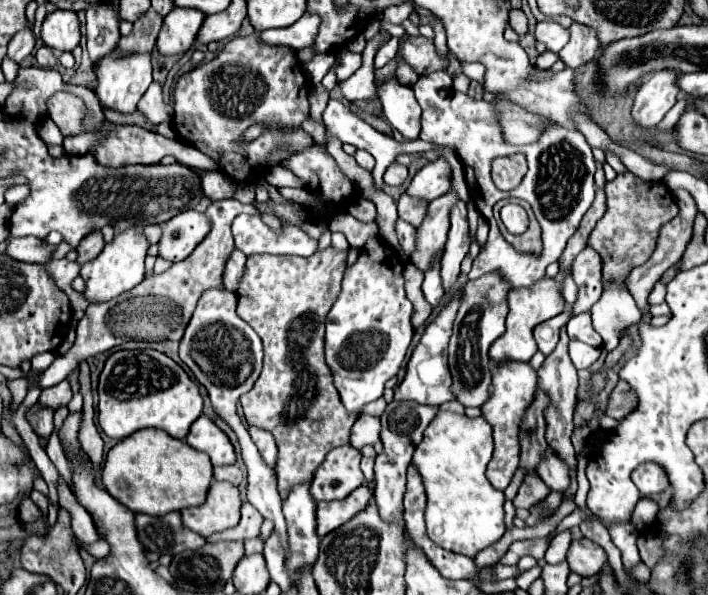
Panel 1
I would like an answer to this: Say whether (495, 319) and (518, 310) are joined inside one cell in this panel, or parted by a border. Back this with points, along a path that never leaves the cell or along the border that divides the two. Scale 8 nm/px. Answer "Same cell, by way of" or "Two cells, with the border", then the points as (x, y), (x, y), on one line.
Two cells, with the border (492, 366), (488, 353), (493, 342), (496, 342), (497, 338), (500, 338), (505, 333), (508, 314), (507, 296), (511, 290)

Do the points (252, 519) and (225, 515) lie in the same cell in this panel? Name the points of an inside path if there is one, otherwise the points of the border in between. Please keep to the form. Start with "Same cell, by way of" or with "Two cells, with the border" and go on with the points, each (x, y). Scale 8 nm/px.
Two cells, with the border (206, 539), (214, 533), (224, 532), (229, 528), (237, 526), (240, 520), (242, 504)

